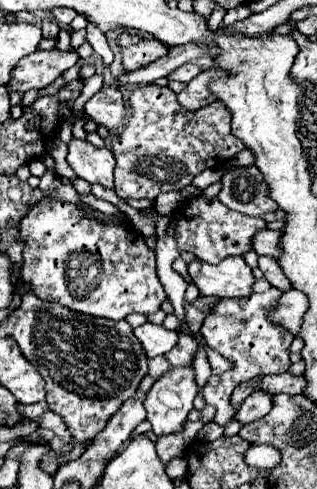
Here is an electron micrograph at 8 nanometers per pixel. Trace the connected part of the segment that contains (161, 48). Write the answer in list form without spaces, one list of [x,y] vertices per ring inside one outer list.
[[[143,40],[143,42],[135,44],[135,46],[121,48],[123,66],[125,66],[127,72],[143,68],[145,64],[151,64],[153,60],[159,60],[167,52],[169,52],[169,48],[165,44],[161,44],[159,40]]]

